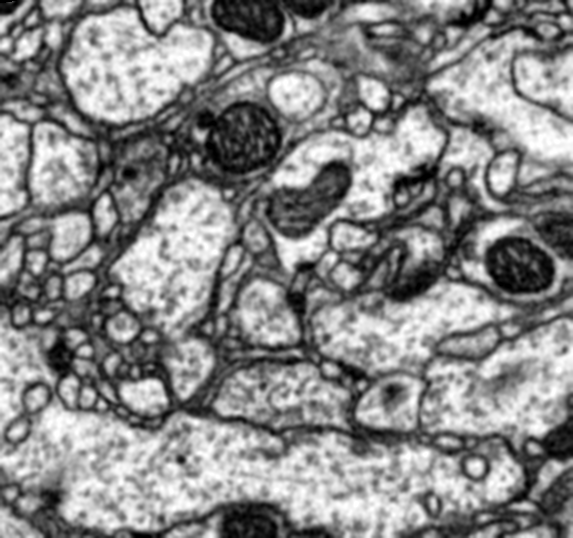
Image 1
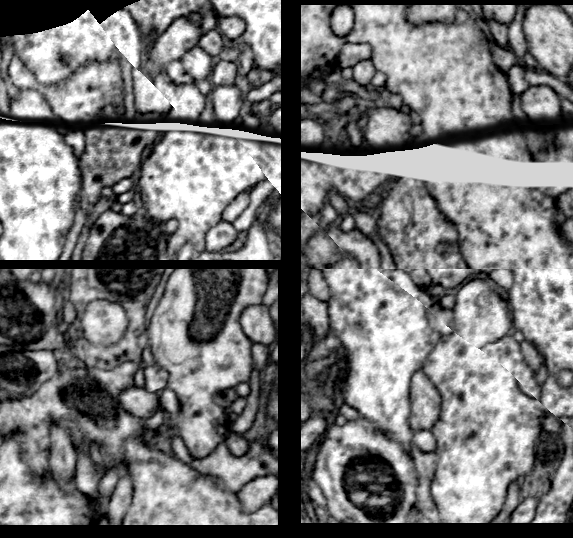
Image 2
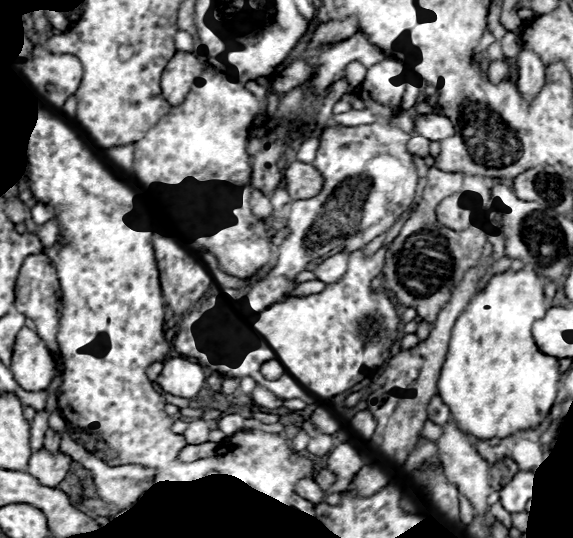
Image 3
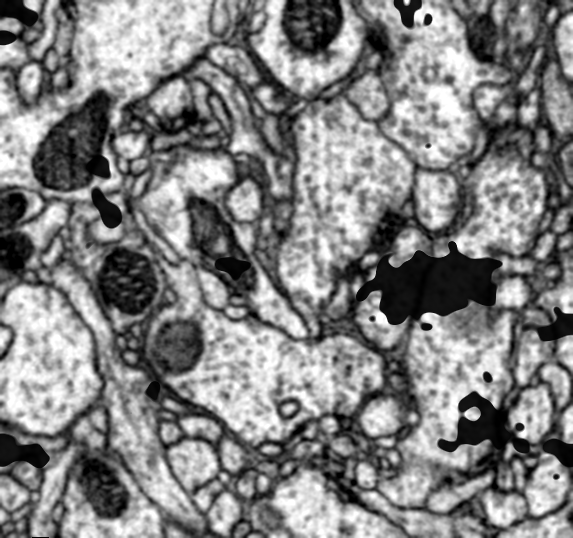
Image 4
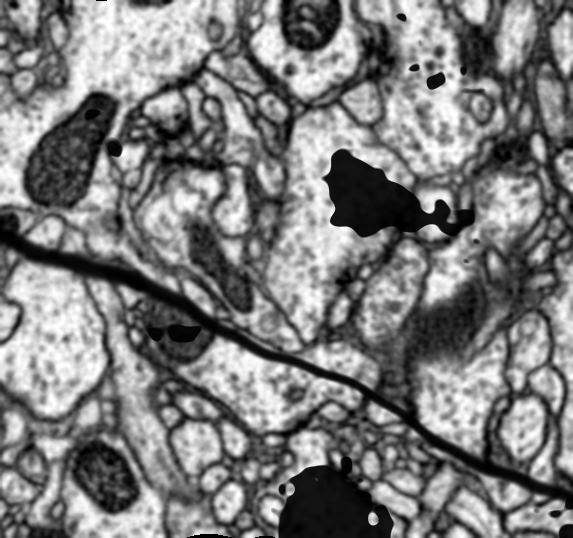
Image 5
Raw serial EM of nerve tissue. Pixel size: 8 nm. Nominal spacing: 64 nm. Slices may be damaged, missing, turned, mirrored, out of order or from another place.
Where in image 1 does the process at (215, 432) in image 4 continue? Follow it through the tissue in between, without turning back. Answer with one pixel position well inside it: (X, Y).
(89, 260)

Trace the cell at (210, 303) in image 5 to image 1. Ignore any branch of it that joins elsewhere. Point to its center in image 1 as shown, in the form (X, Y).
(254, 240)

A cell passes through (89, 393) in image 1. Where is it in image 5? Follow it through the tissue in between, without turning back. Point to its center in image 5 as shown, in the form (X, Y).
(372, 463)

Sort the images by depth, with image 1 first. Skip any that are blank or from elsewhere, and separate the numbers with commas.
1, 2, 3, 4, 5

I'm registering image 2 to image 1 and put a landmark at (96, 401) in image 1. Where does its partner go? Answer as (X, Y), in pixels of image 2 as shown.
(369, 76)

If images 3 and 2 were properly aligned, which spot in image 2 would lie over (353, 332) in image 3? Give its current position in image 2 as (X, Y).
(176, 178)

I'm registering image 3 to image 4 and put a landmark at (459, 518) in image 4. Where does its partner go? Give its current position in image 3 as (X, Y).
(98, 471)

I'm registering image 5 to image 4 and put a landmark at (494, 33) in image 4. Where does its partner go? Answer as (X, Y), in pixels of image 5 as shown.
(491, 40)

